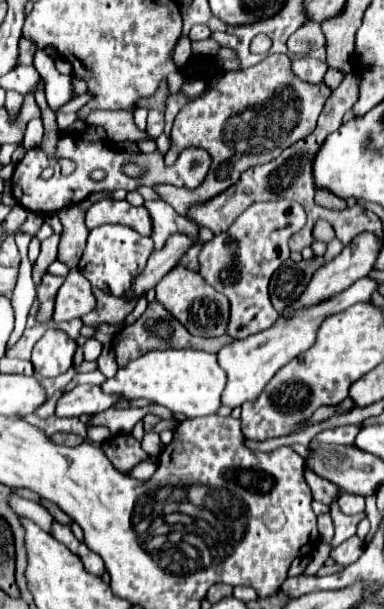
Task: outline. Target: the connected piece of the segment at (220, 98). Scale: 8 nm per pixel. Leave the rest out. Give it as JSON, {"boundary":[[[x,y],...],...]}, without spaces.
{"boundary":[[[269,54],[251,68],[225,72],[211,92],[181,108],[173,124],[171,148],[165,154],[167,166],[171,166],[171,162],[175,162],[175,154],[187,146],[207,150],[211,154],[211,170],[207,172],[207,178],[195,190],[179,190],[177,186],[167,184],[153,186],[153,190],[183,216],[189,206],[205,202],[235,184],[247,168],[277,158],[287,146],[309,136],[315,130],[329,94],[331,88],[327,84],[311,84],[297,78],[287,54]]]}

